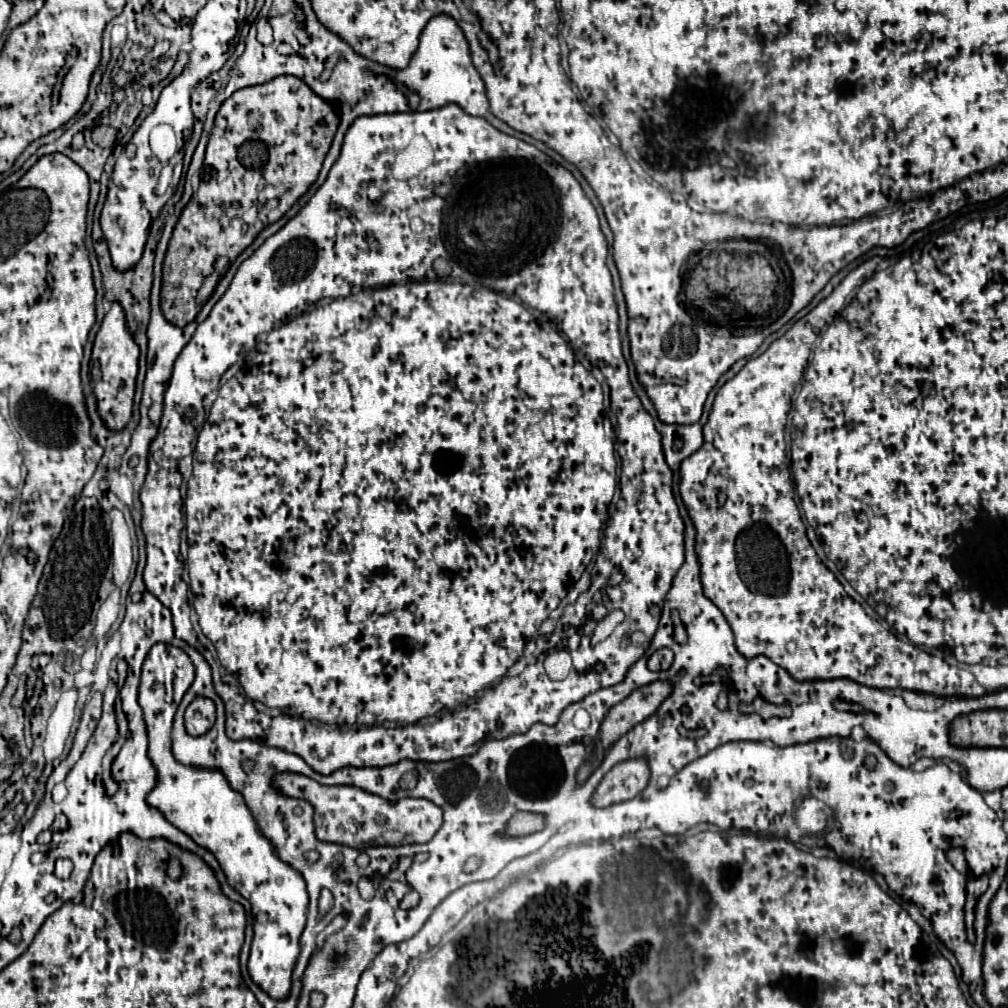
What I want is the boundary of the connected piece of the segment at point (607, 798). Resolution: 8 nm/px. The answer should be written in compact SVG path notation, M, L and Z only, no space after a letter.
M645 757L629 759L617 763L599 783L593 803L597 807L607 807L619 801L637 797L649 783L649 765Z

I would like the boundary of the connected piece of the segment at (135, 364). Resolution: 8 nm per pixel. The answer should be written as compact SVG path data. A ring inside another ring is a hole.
M113 301L111 309L107 311L101 329L95 337L95 345L93 345L93 359L99 359L101 363L101 381L97 381L93 385L95 389L95 397L97 397L97 407L99 407L99 415L105 421L105 425L109 429L123 429L127 425L127 421L131 419L131 411L133 411L133 395L135 395L135 379L137 379L137 369L139 369L139 345L135 343L133 335L129 333L127 327L127 319L125 319L125 311L121 307L121 303Z

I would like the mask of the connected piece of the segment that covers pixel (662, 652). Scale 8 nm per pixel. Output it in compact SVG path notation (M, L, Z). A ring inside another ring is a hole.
M663 647L663 649L657 649L657 651L649 657L647 667L649 667L651 671L667 671L667 669L671 667L671 663L673 663L673 651L667 649L667 647Z

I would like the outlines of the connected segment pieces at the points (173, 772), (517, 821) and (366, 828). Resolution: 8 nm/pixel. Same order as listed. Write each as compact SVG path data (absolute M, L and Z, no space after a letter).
M155 643L147 653L141 671L139 705L149 733L149 757L157 769L157 785L147 795L147 803L159 809L169 823L187 833L197 845L209 849L225 871L229 885L251 903L255 937L247 965L249 975L265 993L283 999L291 989L291 973L299 957L299 937L307 921L309 895L305 879L289 863L279 859L271 841L259 831L243 795L231 789L219 769L183 765L173 757L173 715L193 679L195 667L189 655L179 647Z
M515 813L509 819L509 825L505 827L507 837L523 837L535 831L541 831L545 827L545 817L539 813Z
M281 773L275 777L275 785L289 797L307 799L317 813L317 837L321 841L339 843L347 847L361 847L363 843L381 837L385 831L401 831L405 833L403 843L427 843L437 829L443 825L443 809L431 803L429 799L399 799L389 803L383 797L367 793L363 789L351 785L319 785L317 781L303 777Z

